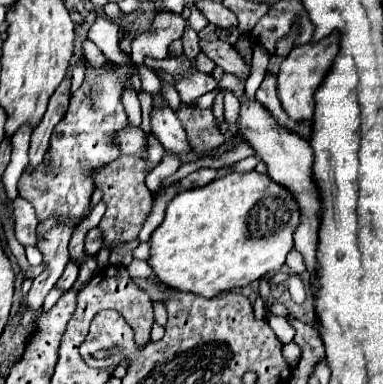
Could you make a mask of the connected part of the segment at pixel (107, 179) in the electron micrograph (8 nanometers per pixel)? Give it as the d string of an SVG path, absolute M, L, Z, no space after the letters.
M154 134L148 138L148 160L142 160L140 156L120 156L118 160L110 162L108 166L102 166L102 170L94 172L96 186L102 188L104 196L102 200L106 202L106 214L100 222L100 230L104 234L104 246L118 246L122 242L134 240L152 208L152 192L146 188L144 180L150 168L154 168L162 156L164 156L164 146L158 142Z

